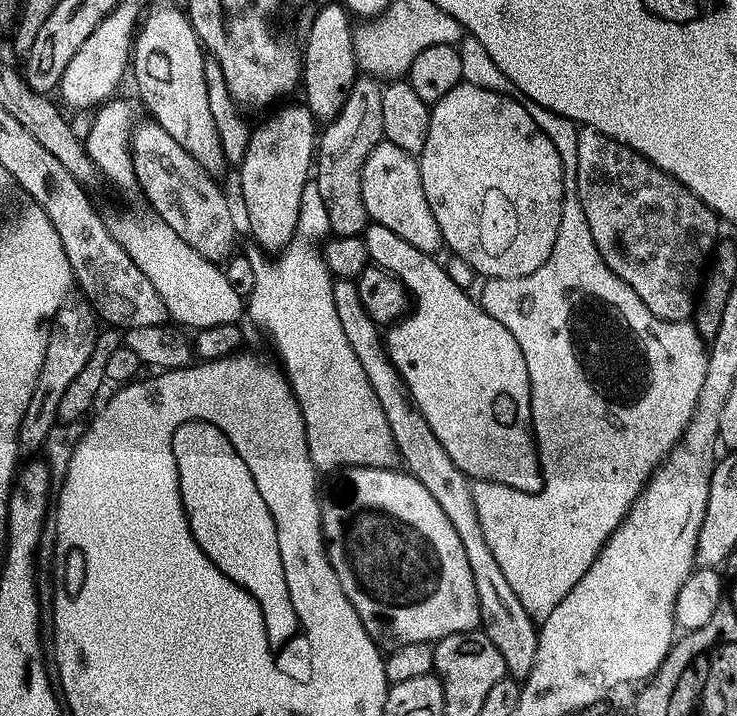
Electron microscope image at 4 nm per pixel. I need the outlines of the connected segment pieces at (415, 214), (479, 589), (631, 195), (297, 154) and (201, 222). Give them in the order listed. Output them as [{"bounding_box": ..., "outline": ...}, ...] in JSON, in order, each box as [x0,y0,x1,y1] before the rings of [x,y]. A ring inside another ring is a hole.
[{"bounding_box":[362,139,444,254],"outline":[[[388,139],[374,146],[362,170],[362,202],[366,202],[371,223],[394,230],[398,238],[406,238],[406,242],[410,242],[410,246],[418,246],[418,250],[429,254],[439,253],[439,248],[444,244],[442,230],[438,230],[434,210],[430,210],[430,202],[426,202],[426,190],[422,190],[422,174],[415,155]]]},{"bounding_box":[332,277,537,680],"outline":[[[337,277],[332,284],[334,290],[335,310],[342,330],[346,333],[346,340],[350,344],[358,362],[370,380],[371,389],[378,398],[386,414],[387,424],[391,428],[392,440],[396,444],[397,455],[405,462],[405,469],[422,482],[424,487],[434,496],[443,513],[446,514],[462,541],[466,552],[467,562],[470,565],[474,580],[475,594],[479,602],[479,627],[488,638],[497,646],[506,662],[509,675],[516,680],[523,680],[533,668],[534,655],[537,653],[537,627],[533,617],[522,606],[518,596],[514,594],[506,576],[498,567],[498,562],[490,553],[490,548],[482,536],[478,524],[477,511],[474,510],[472,487],[466,475],[457,467],[456,463],[446,453],[445,447],[438,441],[429,423],[422,418],[404,384],[404,380],[397,372],[397,368],[389,361],[387,347],[379,328],[368,316],[355,281]]]},{"bounding_box":[576,127,721,321],"outline":[[[581,127],[578,131],[576,189],[578,190],[578,198],[582,202],[582,210],[586,214],[586,222],[590,222],[590,234],[594,234],[594,242],[609,270],[618,278],[622,278],[622,282],[626,282],[632,287],[634,294],[638,294],[638,298],[642,298],[642,302],[650,310],[650,314],[654,314],[660,320],[687,321],[696,311],[696,301],[706,275],[706,265],[718,243],[716,235],[720,232],[721,221],[712,208],[706,206],[706,202],[699,200],[686,186],[682,186],[682,182],[678,182],[673,176],[666,174],[658,166],[654,166],[645,156],[638,154],[622,142],[611,140],[609,136],[604,136],[593,128]]]},{"bounding_box":[238,106,318,254],"outline":[[[306,106],[284,108],[251,129],[248,149],[238,165],[240,196],[252,227],[252,236],[268,254],[287,248],[298,226],[302,190],[314,172],[318,147],[318,121]],[[268,251],[268,252],[267,252]]]},{"bounding_box":[132,122,236,265],"outline":[[[154,122],[137,123],[132,129],[132,161],[139,191],[144,191],[153,213],[159,216],[182,242],[186,242],[202,258],[223,265],[236,248],[236,220],[232,208],[219,188],[217,177],[211,176],[162,126]]]}]

